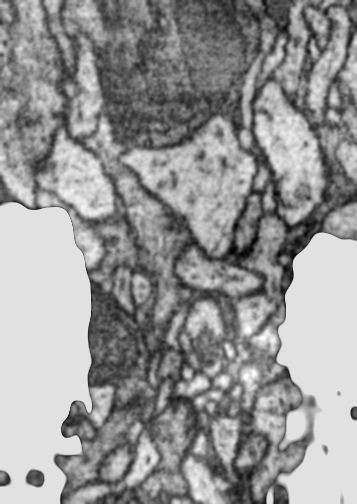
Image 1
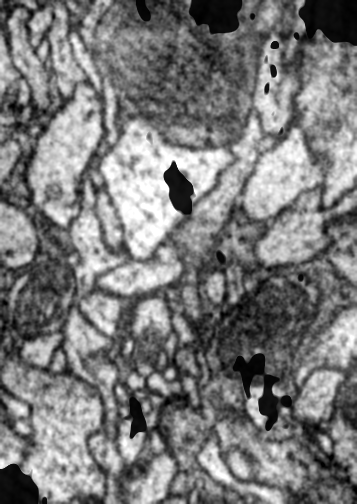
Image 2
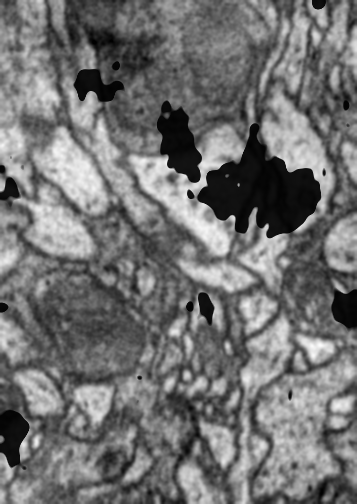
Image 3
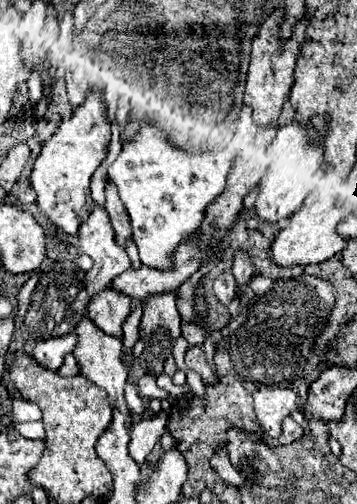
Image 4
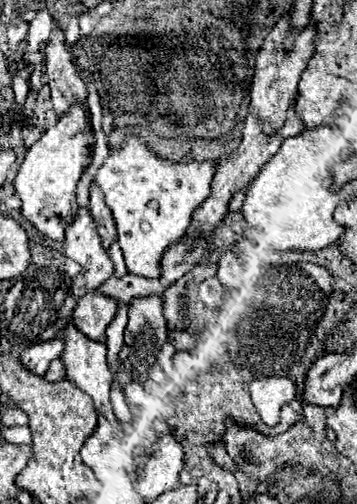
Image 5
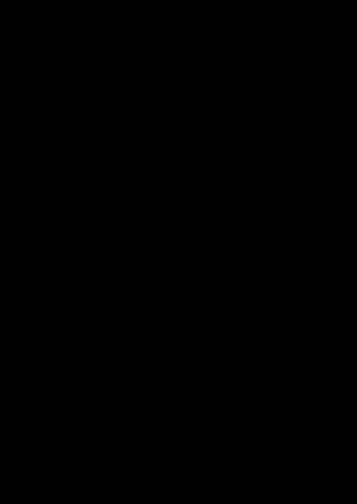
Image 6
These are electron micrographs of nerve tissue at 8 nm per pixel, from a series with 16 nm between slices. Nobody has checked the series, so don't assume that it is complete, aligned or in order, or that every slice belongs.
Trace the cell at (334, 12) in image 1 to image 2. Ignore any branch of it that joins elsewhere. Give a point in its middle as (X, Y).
(25, 59)

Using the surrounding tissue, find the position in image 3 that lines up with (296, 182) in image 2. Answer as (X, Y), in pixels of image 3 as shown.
(61, 176)

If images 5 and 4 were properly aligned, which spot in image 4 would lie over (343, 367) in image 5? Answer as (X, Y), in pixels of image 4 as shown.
(347, 379)

